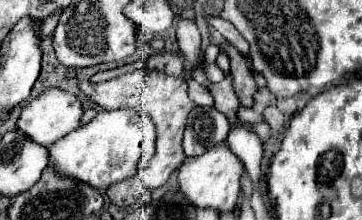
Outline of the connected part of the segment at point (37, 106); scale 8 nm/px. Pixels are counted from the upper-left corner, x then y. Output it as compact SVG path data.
M51 88L23 106L17 118L17 130L47 148L79 128L81 116L83 108L73 94Z

